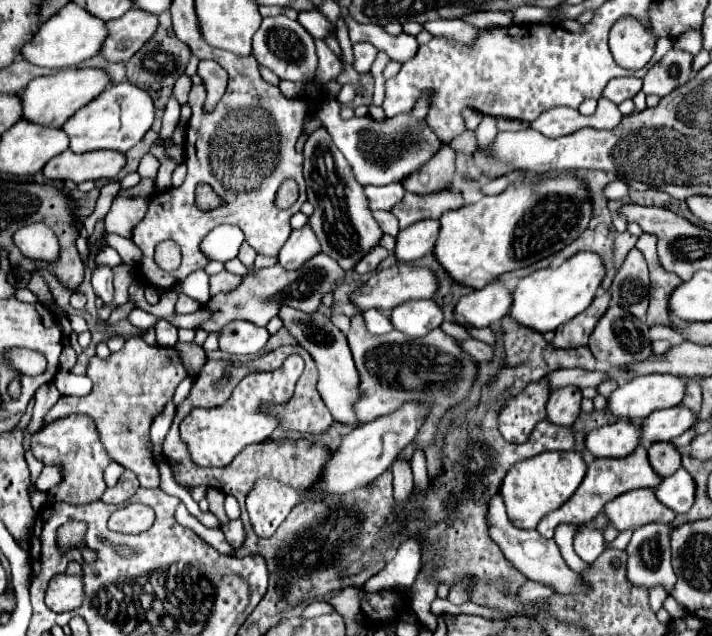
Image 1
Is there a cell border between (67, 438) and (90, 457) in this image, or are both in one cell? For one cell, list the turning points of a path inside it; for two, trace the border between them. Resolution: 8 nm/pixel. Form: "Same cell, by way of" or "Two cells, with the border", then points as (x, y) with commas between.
Same cell, by way of (82, 443)

